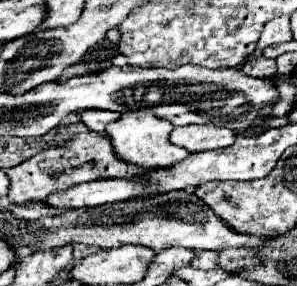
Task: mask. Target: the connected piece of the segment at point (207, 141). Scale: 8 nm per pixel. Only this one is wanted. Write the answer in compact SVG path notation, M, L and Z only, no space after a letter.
M213 123L185 125L185 127L175 127L171 131L171 143L187 149L189 153L225 149L225 147L233 145L235 139L237 139L235 131L231 131L227 127L217 127Z

